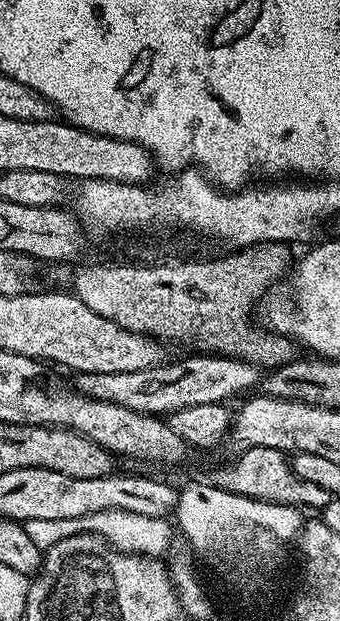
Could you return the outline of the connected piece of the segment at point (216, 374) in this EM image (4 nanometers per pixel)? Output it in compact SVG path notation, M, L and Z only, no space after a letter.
M198 352L193 356L197 357L185 357L182 361L170 360L143 371L79 373L75 377L75 388L86 397L107 403L119 403L131 411L168 415L183 407L199 407L203 403L229 403L232 397L245 392L248 394L261 384L263 369L255 363L234 357L222 357L215 353Z

